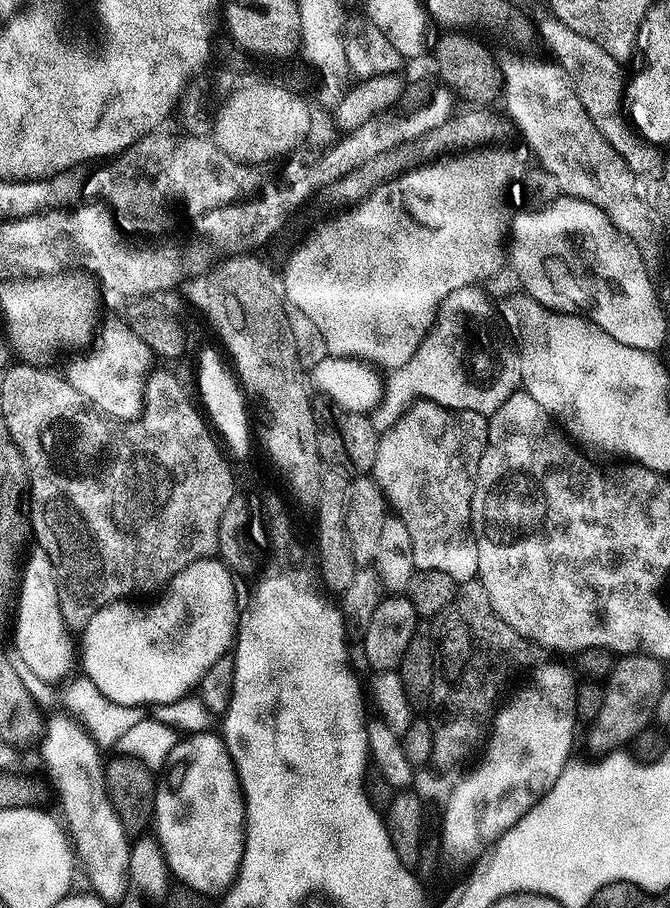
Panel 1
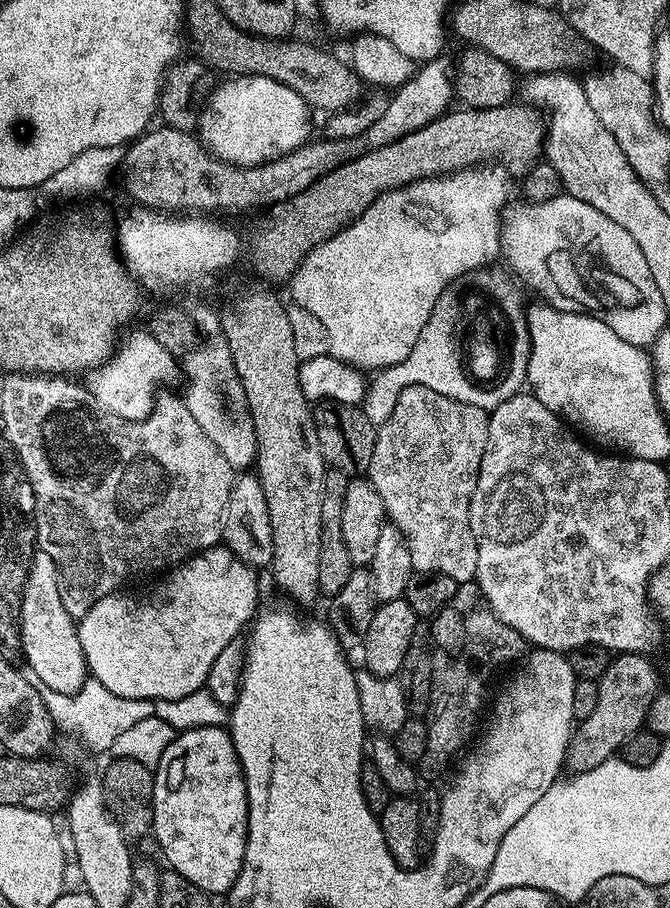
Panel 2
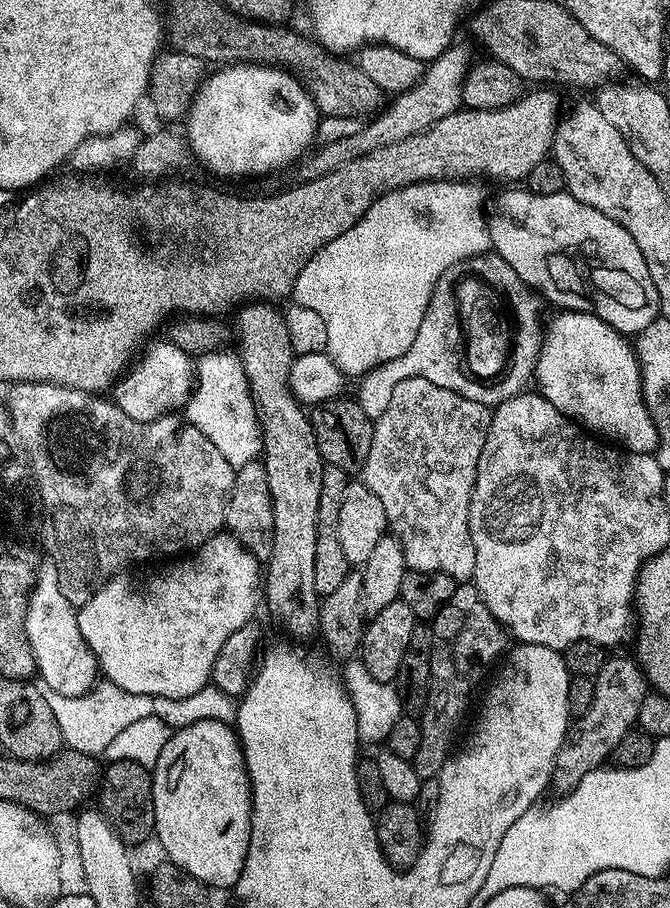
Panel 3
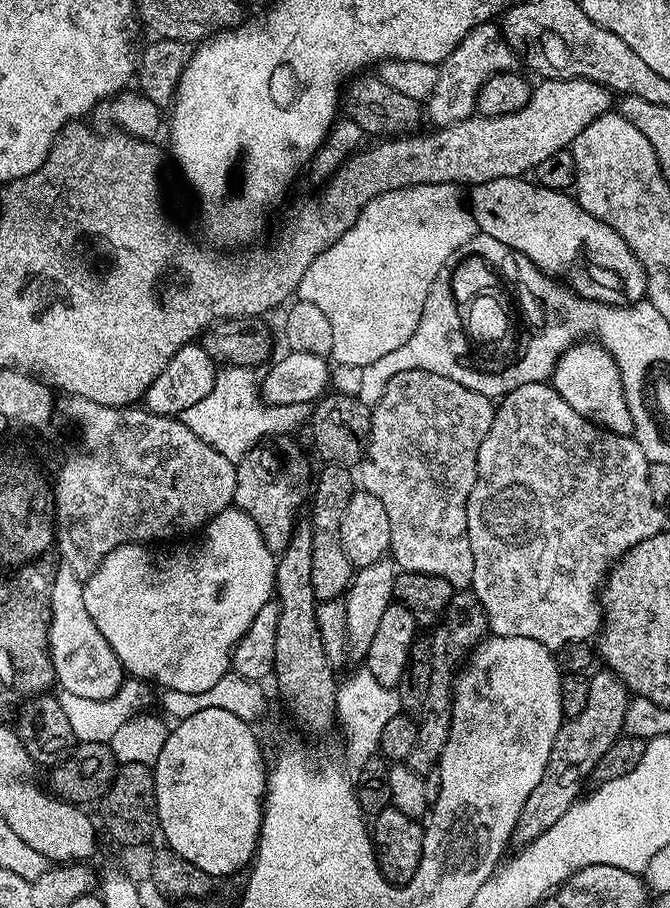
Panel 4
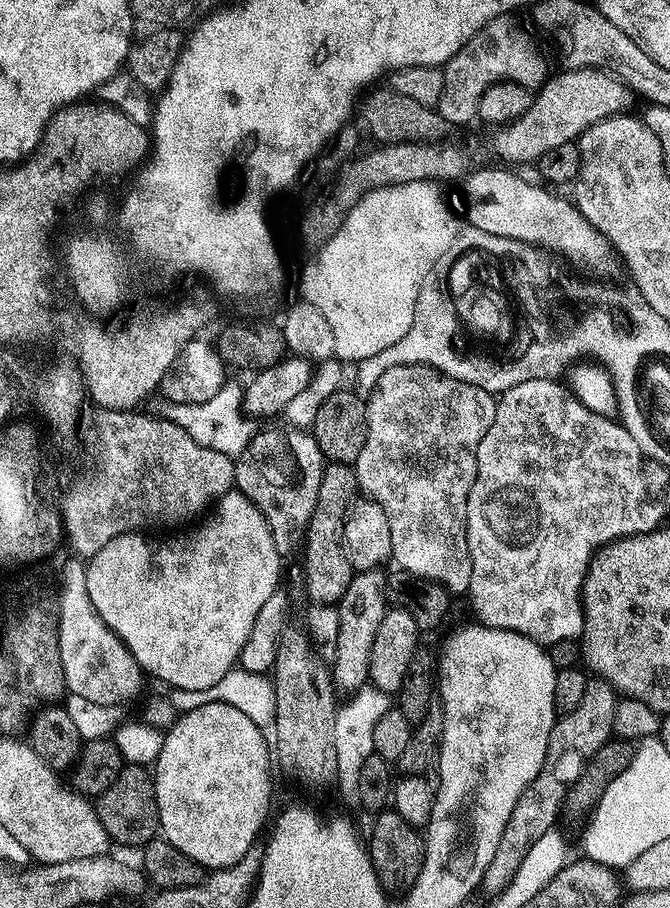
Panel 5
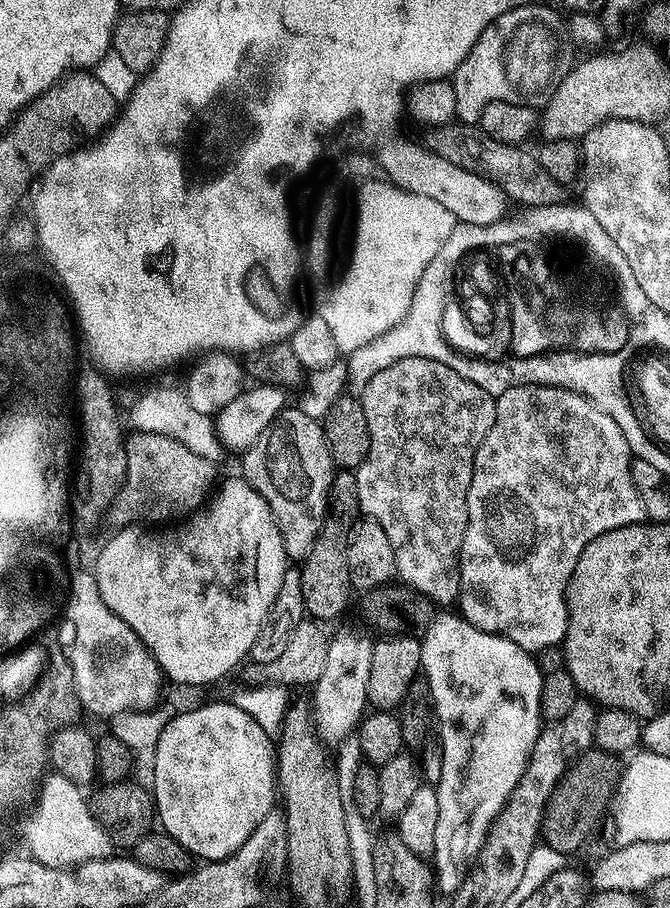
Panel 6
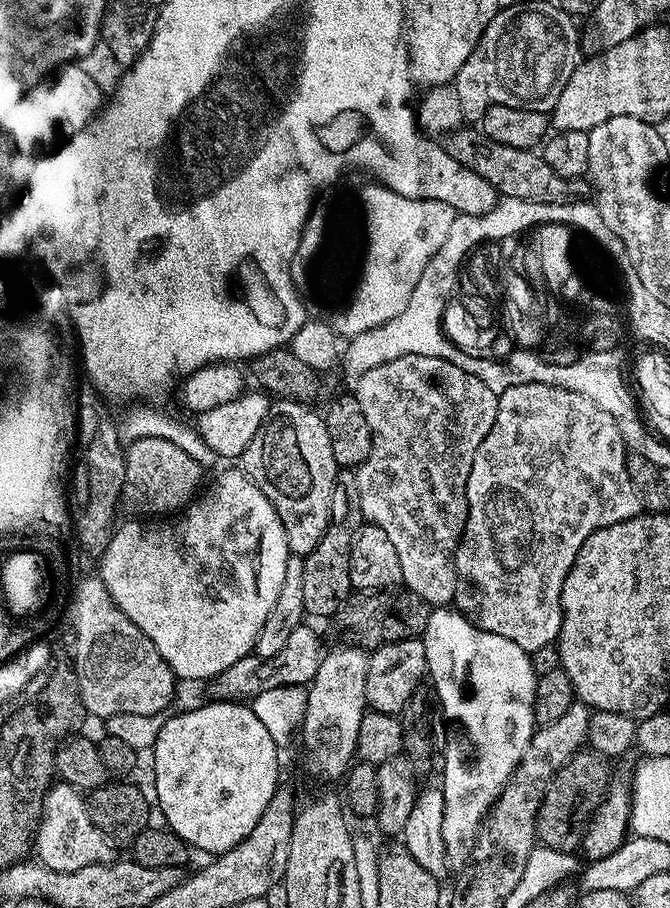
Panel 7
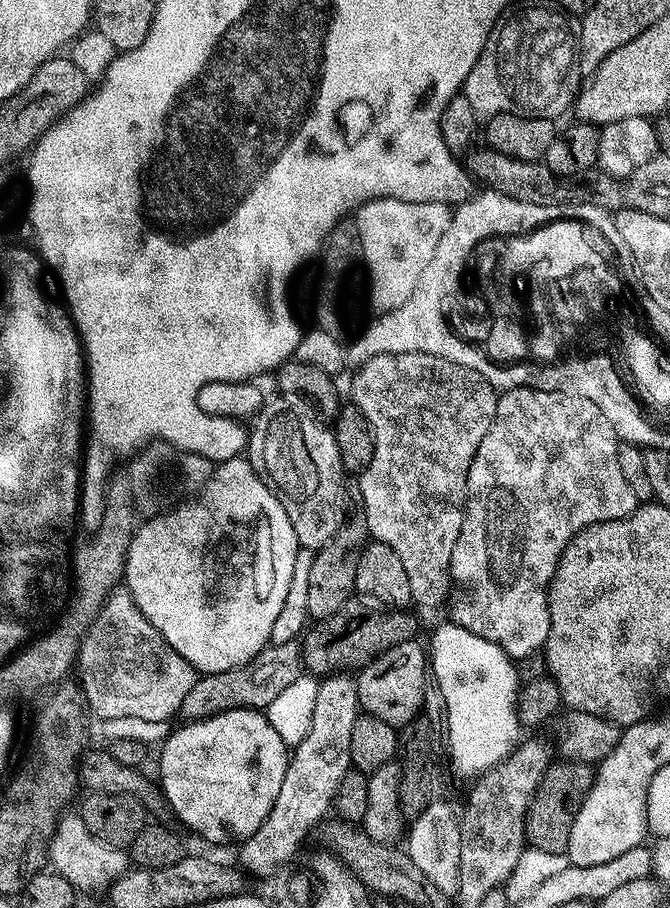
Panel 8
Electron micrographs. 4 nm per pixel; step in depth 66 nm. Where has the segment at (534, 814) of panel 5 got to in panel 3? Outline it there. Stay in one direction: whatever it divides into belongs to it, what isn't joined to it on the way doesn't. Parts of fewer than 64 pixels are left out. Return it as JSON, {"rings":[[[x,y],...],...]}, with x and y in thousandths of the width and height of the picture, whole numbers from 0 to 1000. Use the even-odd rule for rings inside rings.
{"rings":[[[909,721],[887,748],[887,773],[881,773],[881,782],[875,782],[875,786],[849,801],[830,831],[821,865],[825,873],[855,872],[878,850],[888,850],[912,834],[922,817],[951,801],[952,778],[958,778],[958,769],[970,762],[970,754],[955,733],[931,722]]]}

